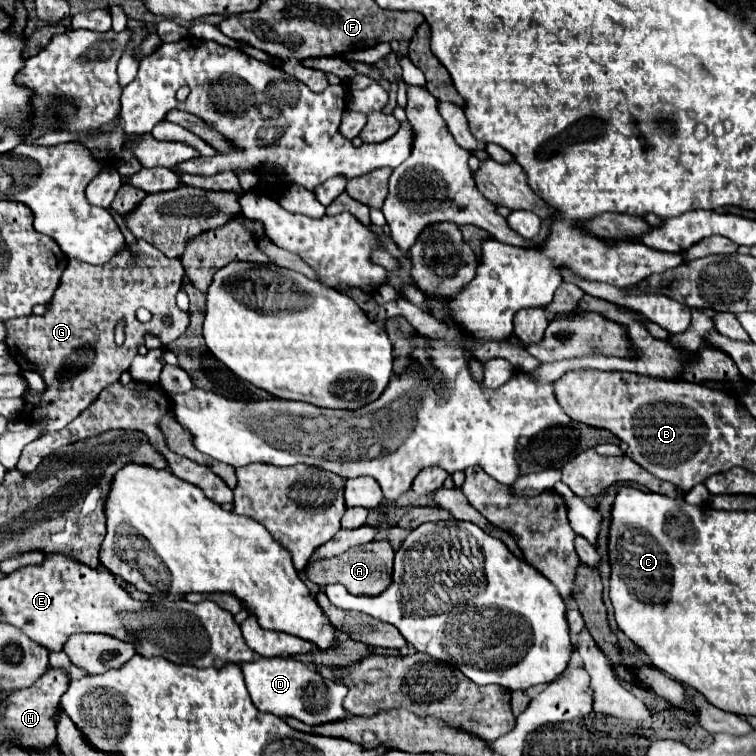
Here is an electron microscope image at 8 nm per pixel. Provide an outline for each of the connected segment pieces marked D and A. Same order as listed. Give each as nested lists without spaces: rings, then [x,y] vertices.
[[[258,658],[254,662],[244,662],[240,668],[244,672],[248,694],[260,712],[268,712],[280,718],[292,716],[312,726],[346,720],[350,716],[342,706],[348,688],[340,682],[322,678],[316,670],[310,670],[296,658]]]
[[[386,538],[372,540],[364,546],[350,548],[348,552],[324,560],[310,560],[304,568],[304,574],[310,582],[318,586],[328,584],[342,584],[352,594],[380,594],[388,584],[392,582],[392,562],[394,562],[394,550]]]

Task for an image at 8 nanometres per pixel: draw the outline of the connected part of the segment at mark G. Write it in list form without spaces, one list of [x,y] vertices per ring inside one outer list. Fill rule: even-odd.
[[[136,240],[134,250],[132,246],[124,246],[104,266],[70,260],[50,302],[52,308],[48,308],[44,316],[30,314],[6,320],[6,344],[10,354],[22,360],[28,370],[38,372],[48,384],[48,390],[40,396],[24,394],[26,406],[22,418],[26,422],[48,418],[50,424],[46,434],[58,432],[128,370],[138,354],[138,346],[144,344],[146,334],[158,336],[164,344],[180,338],[188,328],[188,314],[176,306],[182,276],[184,266],[178,258],[166,258],[158,248],[144,240]],[[138,308],[146,308],[152,314],[152,320],[146,324],[138,322]],[[162,316],[170,316],[172,326],[164,326]],[[120,318],[126,320],[126,340],[122,346],[116,346],[114,326]]]

